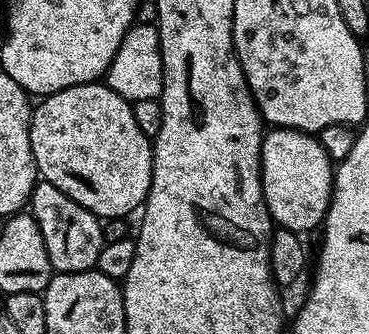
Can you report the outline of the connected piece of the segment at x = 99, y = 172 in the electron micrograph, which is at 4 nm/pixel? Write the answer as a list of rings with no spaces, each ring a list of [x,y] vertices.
[[[97,82],[94,84],[79,84],[70,86],[66,90],[58,90],[54,94],[43,97],[32,109],[32,129],[30,130],[30,142],[32,143],[32,153],[36,163],[36,171],[45,181],[53,183],[54,186],[62,190],[62,193],[69,195],[74,202],[78,202],[86,210],[99,218],[128,218],[131,212],[141,207],[148,198],[148,191],[152,185],[152,153],[154,151],[153,141],[142,130],[138,130],[138,122],[134,122],[132,104],[123,100],[113,88],[107,83]]]

